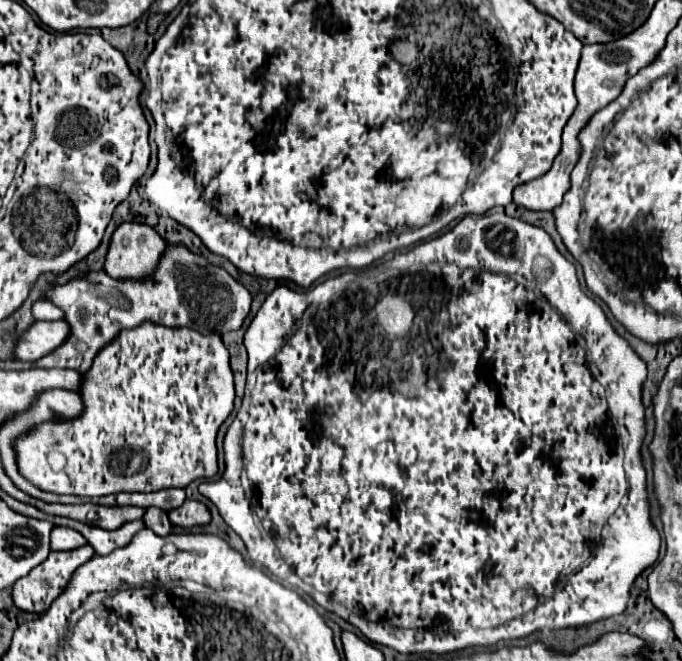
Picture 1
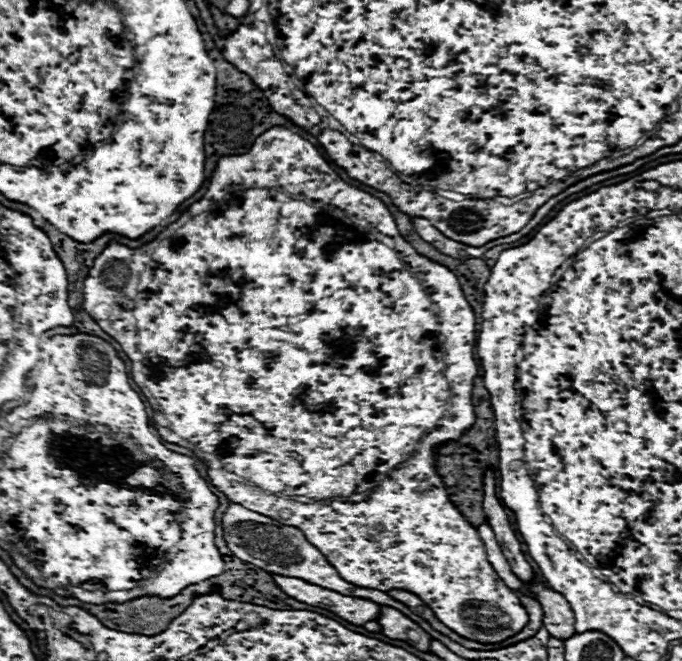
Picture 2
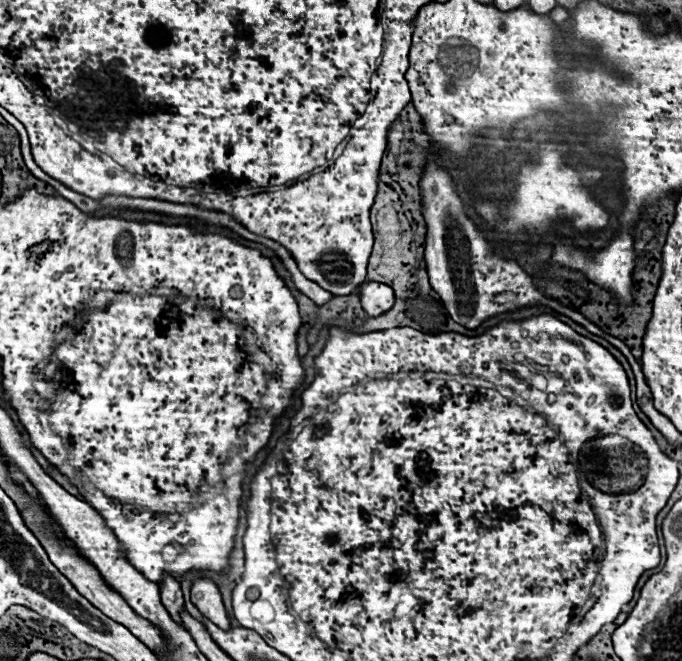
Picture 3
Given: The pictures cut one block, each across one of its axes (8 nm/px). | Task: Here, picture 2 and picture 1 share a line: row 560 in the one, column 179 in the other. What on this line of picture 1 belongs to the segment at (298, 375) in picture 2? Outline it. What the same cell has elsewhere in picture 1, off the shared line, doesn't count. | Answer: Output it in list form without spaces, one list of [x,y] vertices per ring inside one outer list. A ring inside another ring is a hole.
[[[142,324],[132,330],[122,330],[120,336],[100,350],[96,356],[92,368],[84,374],[82,392],[86,412],[82,418],[72,422],[46,422],[28,434],[24,434],[16,444],[18,454],[18,466],[20,472],[38,488],[46,492],[56,494],[76,494],[76,496],[106,496],[106,494],[118,494],[118,492],[156,492],[166,488],[186,488],[196,478],[212,478],[218,472],[218,456],[216,456],[216,434],[222,422],[230,416],[234,408],[234,382],[232,382],[232,370],[228,364],[228,350],[222,344],[222,338],[218,334],[202,336],[200,332],[194,332],[190,328],[166,328],[158,324]]]

